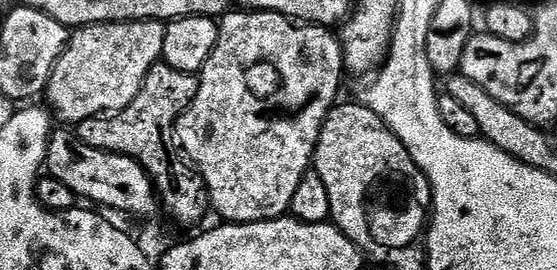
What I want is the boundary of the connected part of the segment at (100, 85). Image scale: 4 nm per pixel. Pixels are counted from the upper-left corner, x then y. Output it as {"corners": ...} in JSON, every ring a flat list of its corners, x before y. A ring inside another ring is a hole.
{"corners":[[139,21,91,25,75,30,48,80,46,105,55,120,75,127,91,117,119,113,134,103,146,75,161,60,165,28,162,21]]}

